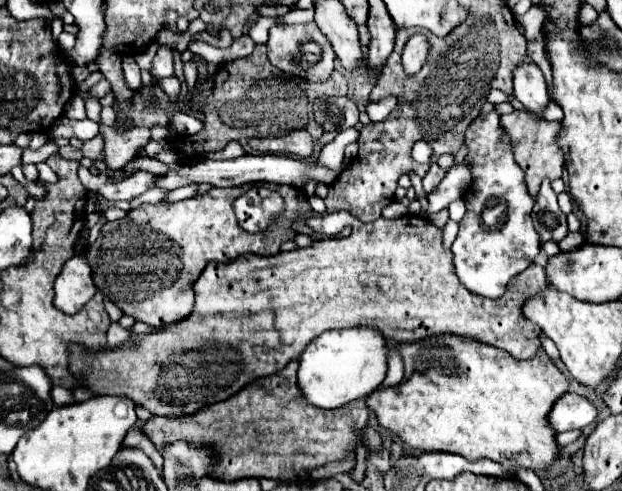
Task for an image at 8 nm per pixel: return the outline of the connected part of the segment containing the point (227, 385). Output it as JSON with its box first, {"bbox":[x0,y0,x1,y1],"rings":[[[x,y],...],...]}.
{"bbox":[73,215,547,415],"rings":[[[405,215],[399,219],[377,219],[373,223],[363,223],[363,221],[355,221],[353,225],[353,233],[345,239],[325,239],[325,241],[313,241],[309,247],[301,247],[301,249],[293,249],[287,253],[277,253],[273,257],[263,257],[263,255],[255,255],[255,253],[247,253],[237,257],[237,261],[231,263],[209,263],[205,267],[205,271],[201,273],[201,277],[195,281],[195,309],[193,313],[171,327],[165,327],[165,331],[161,333],[151,333],[151,335],[143,335],[143,341],[137,345],[133,341],[127,341],[123,347],[111,351],[105,349],[105,353],[101,353],[101,357],[97,357],[97,361],[93,361],[93,365],[85,365],[85,349],[77,349],[77,345],[73,345],[73,373],[81,373],[85,377],[85,385],[93,389],[95,395],[125,395],[131,397],[135,403],[147,407],[153,415],[191,415],[197,413],[203,407],[209,407],[213,403],[225,401],[227,397],[233,397],[235,393],[239,393],[245,385],[249,385],[251,381],[259,379],[259,377],[267,377],[271,373],[281,371],[291,359],[297,359],[301,355],[301,351],[315,339],[319,337],[323,331],[329,329],[345,329],[345,327],[357,327],[357,325],[365,325],[365,327],[375,327],[379,329],[385,339],[397,339],[401,343],[413,343],[419,339],[425,339],[427,335],[439,335],[439,333],[453,333],[453,335],[465,335],[471,339],[477,339],[481,343],[489,343],[495,345],[499,349],[505,349],[511,357],[517,359],[531,359],[537,349],[541,347],[539,343],[539,327],[535,323],[531,323],[521,307],[523,303],[533,295],[539,293],[541,289],[545,289],[547,285],[547,277],[541,265],[531,265],[529,269],[525,269],[523,273],[519,273],[517,277],[513,277],[513,281],[509,281],[507,291],[499,297],[499,299],[485,299],[481,295],[471,293],[469,289],[465,289],[455,273],[455,265],[453,265],[453,253],[447,251],[441,243],[441,235],[443,231],[437,229],[433,223],[429,223],[427,219],[419,217],[419,215]]]}

